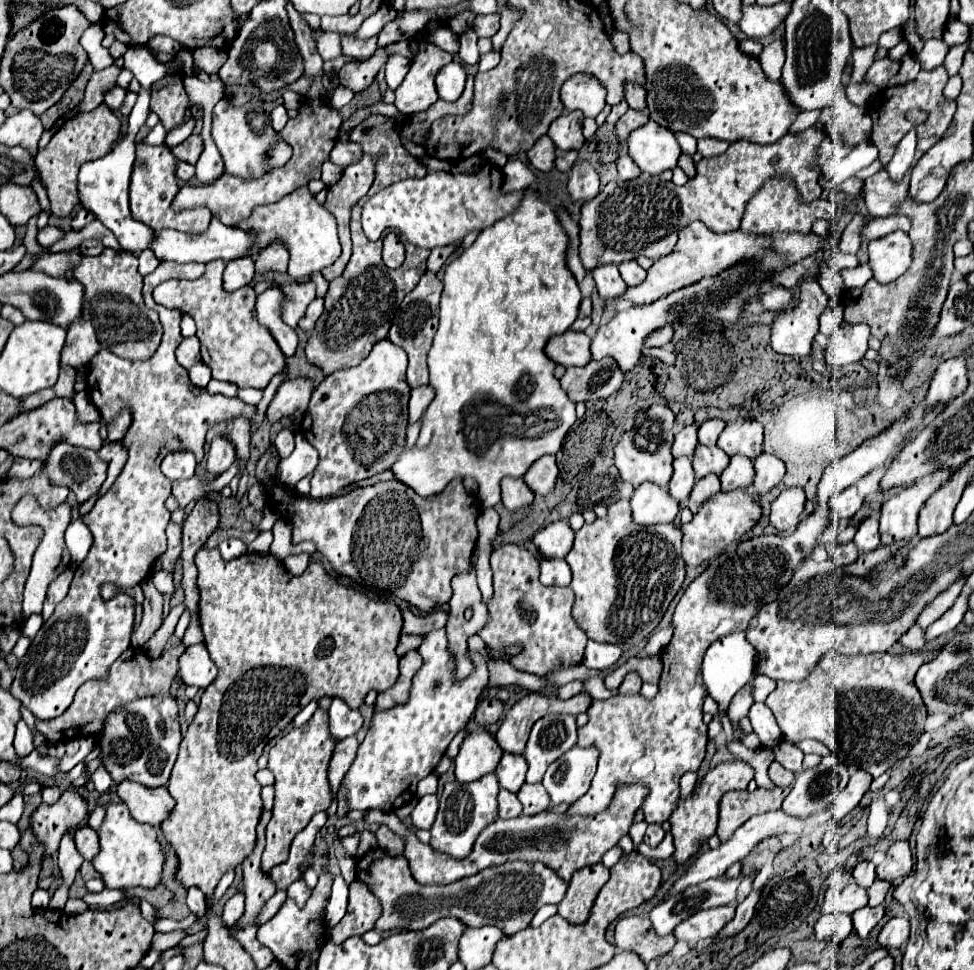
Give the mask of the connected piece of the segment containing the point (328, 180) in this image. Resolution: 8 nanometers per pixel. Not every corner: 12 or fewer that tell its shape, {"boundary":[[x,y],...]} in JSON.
{"boundary":[[331,160],[321,168],[321,180],[333,186],[341,180],[344,168]]}

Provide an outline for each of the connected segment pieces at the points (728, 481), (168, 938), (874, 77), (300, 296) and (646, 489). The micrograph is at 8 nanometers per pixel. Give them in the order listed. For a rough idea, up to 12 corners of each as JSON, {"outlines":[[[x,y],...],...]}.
{"outlines":[[[731,456],[721,472],[721,490],[749,488],[753,462]],[[183,930],[155,934],[151,946],[159,952],[169,950],[181,938]],[[875,60],[867,80],[875,86],[885,84],[891,76],[897,74],[901,62]],[[311,280],[285,284],[281,318],[297,328],[315,298]],[[645,482],[631,496],[637,524],[673,522],[679,502]]]}

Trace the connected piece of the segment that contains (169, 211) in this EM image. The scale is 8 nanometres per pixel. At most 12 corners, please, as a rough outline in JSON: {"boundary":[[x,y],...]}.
{"boundary":[[139,142],[129,184],[133,220],[201,234],[209,208],[175,214],[179,160]]}

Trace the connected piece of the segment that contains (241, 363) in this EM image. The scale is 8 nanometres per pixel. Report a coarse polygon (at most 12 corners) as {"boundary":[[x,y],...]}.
{"boundary":[[223,260],[163,282],[157,304],[197,324],[215,380],[263,390],[285,370],[255,290],[223,290]]}

